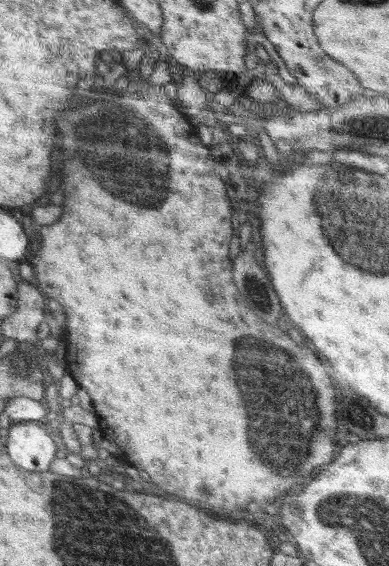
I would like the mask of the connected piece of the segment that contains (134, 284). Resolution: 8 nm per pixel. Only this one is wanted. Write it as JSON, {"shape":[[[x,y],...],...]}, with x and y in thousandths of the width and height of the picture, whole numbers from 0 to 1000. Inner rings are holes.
{"shape":[[[378,129],[355,134],[332,147],[301,143],[290,175],[270,171],[252,147],[237,152],[237,161],[252,163],[249,178],[219,178],[198,189],[167,189],[141,210],[147,221],[147,256],[152,267],[141,267],[141,281],[152,281],[157,302],[162,302],[162,334],[167,334],[167,359],[162,359],[162,380],[131,394],[105,401],[100,408],[100,440],[85,451],[85,479],[95,486],[95,500],[105,504],[113,525],[141,528],[147,535],[172,546],[175,581],[165,610],[170,625],[165,631],[172,655],[183,666],[219,687],[231,698],[244,719],[262,772],[296,781],[311,795],[316,807],[352,829],[373,829],[398,853],[419,853],[414,864],[434,867],[455,878],[486,882],[501,892],[517,892],[527,899],[584,906],[609,903],[630,896],[635,889],[697,889],[707,878],[725,878],[743,871],[748,860],[789,853],[820,836],[825,825],[846,822],[861,807],[851,800],[851,790],[861,786],[861,761],[866,761],[866,740],[861,740],[861,687],[851,684],[856,673],[835,659],[830,641],[794,620],[789,613],[769,613],[753,606],[738,592],[722,588],[722,599],[733,606],[707,606],[707,578],[686,578],[686,571],[666,571],[661,557],[645,557],[645,542],[625,535],[625,525],[614,521],[609,507],[594,493],[594,461],[589,461],[589,429],[594,429],[594,362],[584,352],[578,327],[568,313],[553,302],[553,288],[542,281],[542,270],[527,256],[512,253],[506,239],[488,239],[496,219],[476,203],[455,194],[440,180],[440,173],[424,166],[419,152],[380,152]],[[491,860],[532,871],[496,871]]]}

